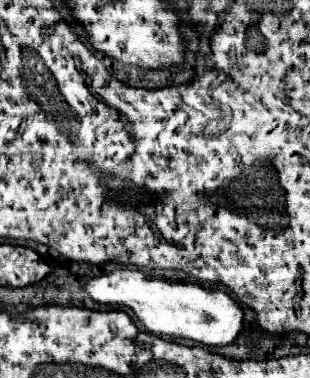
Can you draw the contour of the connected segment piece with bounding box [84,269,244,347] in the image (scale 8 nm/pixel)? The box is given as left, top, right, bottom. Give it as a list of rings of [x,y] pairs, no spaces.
[[[124,269],[96,277],[84,289],[98,303],[130,307],[140,323],[154,335],[192,339],[208,347],[224,347],[234,343],[244,331],[242,307],[228,293],[218,289],[204,289],[196,283],[170,283],[152,279],[142,271]]]

